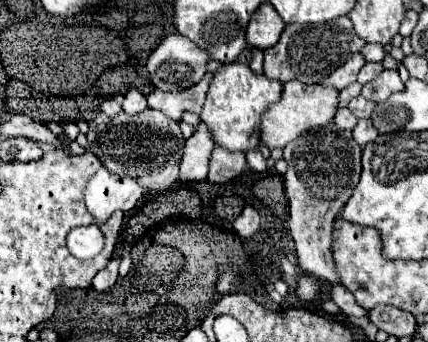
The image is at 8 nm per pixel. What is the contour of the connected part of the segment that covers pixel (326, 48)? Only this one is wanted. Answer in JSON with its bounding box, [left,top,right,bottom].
[265,16,365,84]

